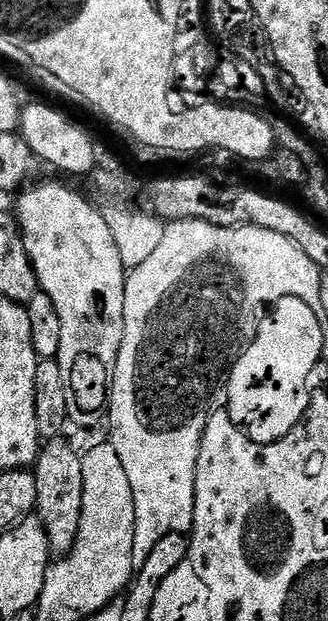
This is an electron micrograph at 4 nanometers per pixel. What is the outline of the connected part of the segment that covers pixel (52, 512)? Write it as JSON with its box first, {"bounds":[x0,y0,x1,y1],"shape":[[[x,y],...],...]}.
{"bounds":[34,438,84,556],"shape":[[[52,438],[43,443],[34,463],[36,475],[36,509],[44,531],[48,537],[48,549],[53,555],[63,556],[74,548],[74,540],[78,540],[78,524],[82,520],[82,492],[84,476],[81,451],[75,450],[64,438]]]}

